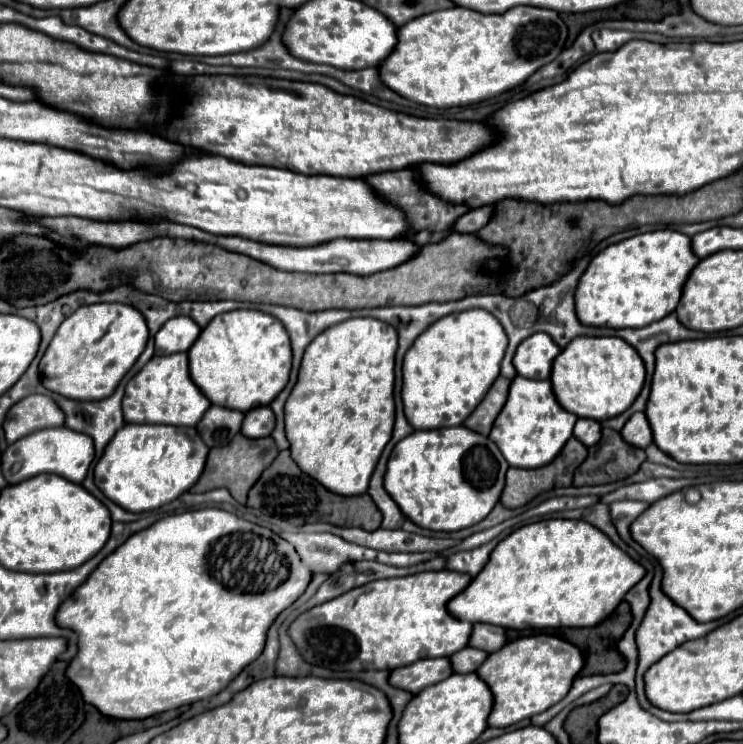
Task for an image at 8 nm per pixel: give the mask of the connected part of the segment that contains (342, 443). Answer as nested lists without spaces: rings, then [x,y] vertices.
[[[357,317],[327,327],[327,331],[319,333],[303,353],[297,383],[285,403],[285,435],[291,459],[303,473],[311,475],[331,493],[345,497],[367,493],[371,471],[375,471],[375,463],[391,439],[395,423],[395,351],[397,335],[393,327],[387,327],[387,323],[371,317]]]

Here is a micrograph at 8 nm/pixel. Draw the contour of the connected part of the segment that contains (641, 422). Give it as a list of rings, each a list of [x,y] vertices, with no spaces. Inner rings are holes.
[[[633,413],[631,419],[623,425],[621,435],[623,435],[623,439],[625,439],[629,445],[635,445],[635,447],[641,447],[641,449],[645,449],[647,445],[653,443],[651,427],[649,427],[649,423],[647,423],[645,413]]]

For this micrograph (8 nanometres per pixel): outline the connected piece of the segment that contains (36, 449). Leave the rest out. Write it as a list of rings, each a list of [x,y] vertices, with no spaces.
[[[53,427],[53,429],[35,431],[19,439],[17,443],[9,445],[1,457],[1,471],[7,483],[11,485],[35,477],[39,473],[55,473],[71,483],[81,483],[87,475],[93,457],[95,457],[95,449],[93,449],[93,439],[89,435],[69,431],[67,427]]]

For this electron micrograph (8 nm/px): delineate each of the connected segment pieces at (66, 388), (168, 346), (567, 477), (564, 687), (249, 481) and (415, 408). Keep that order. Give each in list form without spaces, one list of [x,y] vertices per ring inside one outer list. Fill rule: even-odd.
[[[97,303],[79,307],[63,325],[59,325],[41,363],[41,381],[45,389],[67,399],[81,401],[83,397],[105,399],[115,391],[123,375],[133,367],[143,353],[149,331],[143,315],[135,307],[123,303]]]
[[[173,317],[155,335],[155,355],[189,351],[199,333],[201,329],[191,317]]]
[[[575,437],[569,439],[569,443],[563,447],[563,451],[547,465],[547,467],[537,467],[537,469],[509,469],[507,471],[507,485],[503,489],[501,495],[501,503],[509,509],[515,507],[523,507],[527,505],[533,497],[537,497],[539,493],[545,493],[553,487],[569,487],[573,483],[573,473],[575,469],[585,461],[587,457],[587,447],[583,443],[579,443]]]
[[[475,623],[469,645],[489,653],[485,663],[481,663],[475,671],[493,693],[493,709],[487,717],[489,727],[509,727],[525,717],[543,713],[569,693],[575,675],[583,667],[579,649],[553,635],[529,635],[505,643],[505,629]]]
[[[235,435],[235,439],[227,447],[213,447],[209,451],[205,471],[189,491],[191,493],[205,493],[205,491],[211,491],[211,489],[217,489],[217,487],[225,487],[225,489],[229,489],[229,493],[235,497],[237,503],[245,505],[249,489],[255,485],[259,475],[271,465],[271,461],[275,459],[277,453],[279,451],[277,451],[275,441],[271,437],[247,439],[243,435]]]
[[[485,309],[451,313],[429,325],[403,359],[401,397],[407,421],[415,429],[461,425],[497,379],[505,347],[507,335],[501,323]]]

